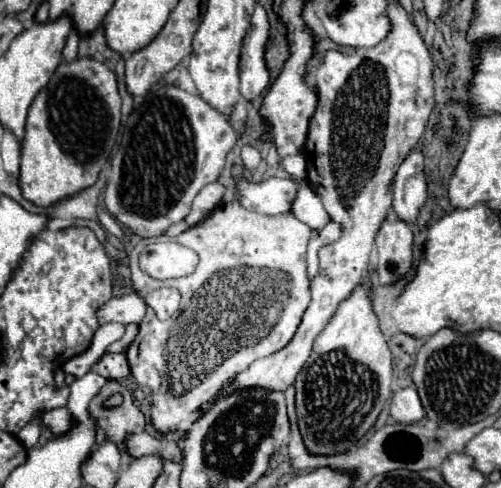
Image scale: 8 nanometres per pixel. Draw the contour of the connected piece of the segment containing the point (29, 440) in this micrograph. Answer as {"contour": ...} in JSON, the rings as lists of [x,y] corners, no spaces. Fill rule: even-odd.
{"contour":[[[37,416],[35,420],[31,420],[19,434],[17,438],[23,442],[25,448],[33,448],[39,440],[39,432],[41,432],[41,416]]]}

